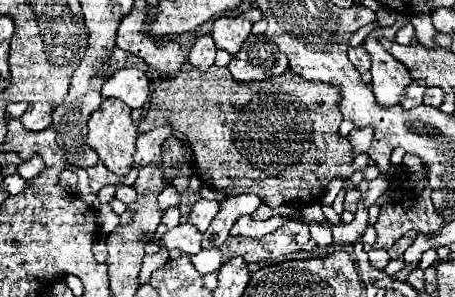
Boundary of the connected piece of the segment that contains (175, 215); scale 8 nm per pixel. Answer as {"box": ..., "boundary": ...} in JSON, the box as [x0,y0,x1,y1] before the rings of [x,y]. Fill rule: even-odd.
{"box":[162,207,180,231],"boundary":[[[172,207],[172,209],[168,209],[166,213],[164,213],[164,217],[162,217],[162,227],[164,227],[164,231],[166,229],[170,229],[170,227],[176,227],[180,221],[180,211],[176,209],[176,207]]]}

